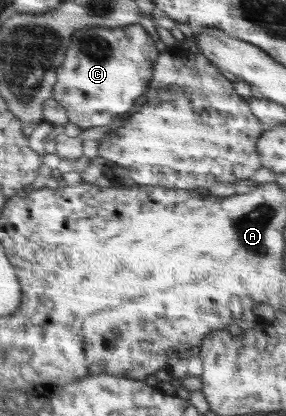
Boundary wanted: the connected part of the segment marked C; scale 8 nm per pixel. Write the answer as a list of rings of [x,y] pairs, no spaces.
[[[130,24],[114,29],[90,26],[78,29],[70,37],[64,62],[57,69],[57,81],[51,97],[66,110],[70,123],[78,125],[81,131],[90,127],[108,125],[116,115],[130,111],[136,99],[145,93],[153,76],[153,67],[158,53],[160,51],[152,37],[140,24]]]

